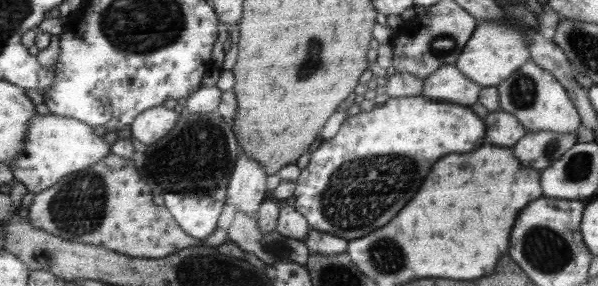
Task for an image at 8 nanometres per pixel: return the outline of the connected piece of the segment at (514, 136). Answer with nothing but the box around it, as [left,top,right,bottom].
[485,109,527,147]

